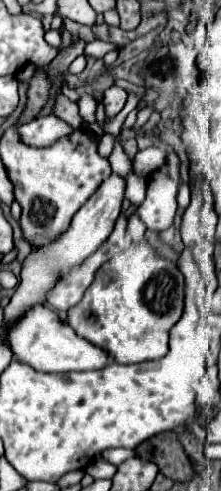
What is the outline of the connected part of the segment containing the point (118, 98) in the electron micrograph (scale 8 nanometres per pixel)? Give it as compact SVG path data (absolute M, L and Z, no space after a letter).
M110 86L106 92L104 92L104 110L106 110L106 120L112 120L126 104L126 90L120 88L120 86Z

